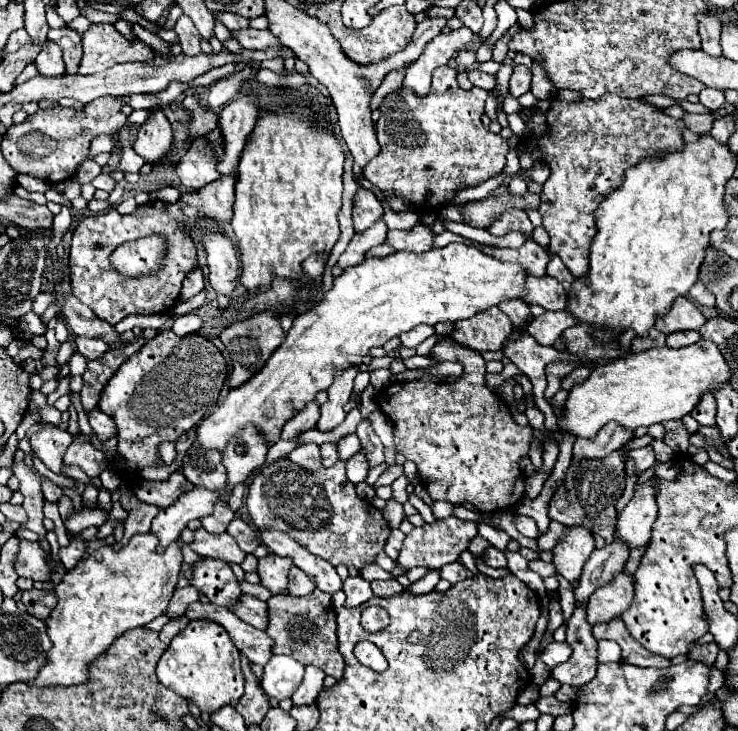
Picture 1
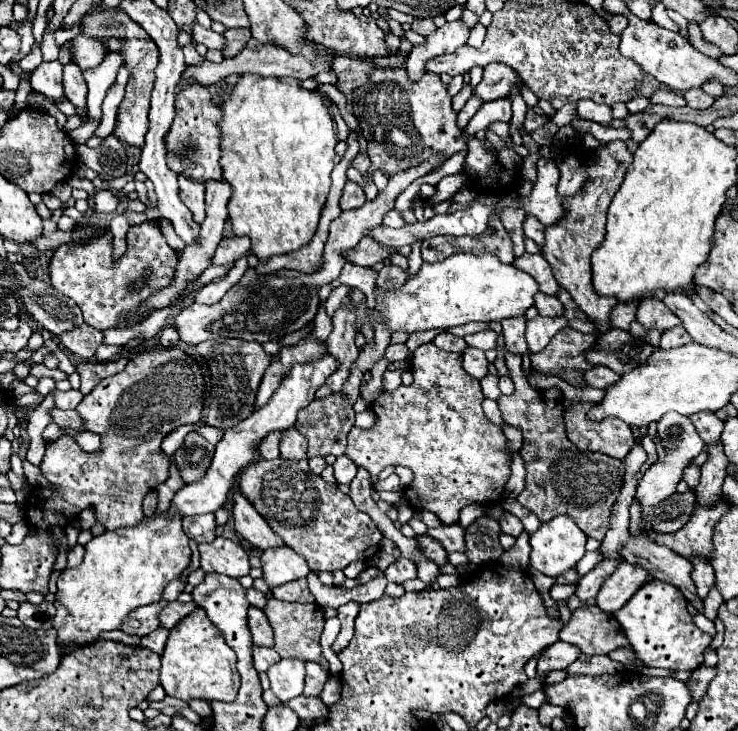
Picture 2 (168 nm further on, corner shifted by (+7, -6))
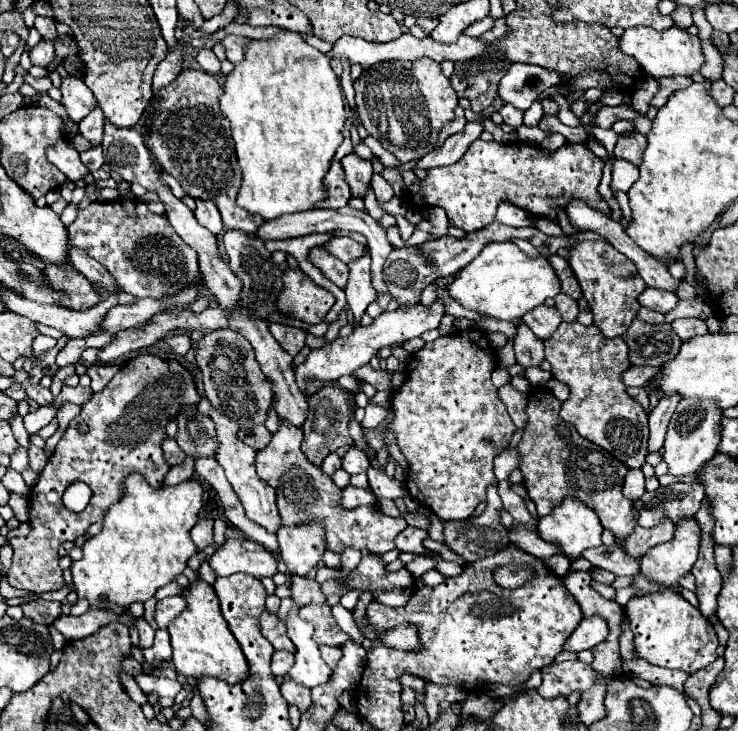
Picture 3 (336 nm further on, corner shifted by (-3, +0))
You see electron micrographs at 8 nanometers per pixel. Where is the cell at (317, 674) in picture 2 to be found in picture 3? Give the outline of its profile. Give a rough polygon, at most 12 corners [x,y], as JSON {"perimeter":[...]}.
{"perimeter":[[320,646],[324,662],[334,670],[342,658],[340,648]]}

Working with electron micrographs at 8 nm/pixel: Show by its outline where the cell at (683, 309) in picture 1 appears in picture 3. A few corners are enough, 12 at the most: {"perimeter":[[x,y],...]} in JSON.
{"perimeter":[[646,288],[640,306],[668,314],[678,304],[668,290]]}

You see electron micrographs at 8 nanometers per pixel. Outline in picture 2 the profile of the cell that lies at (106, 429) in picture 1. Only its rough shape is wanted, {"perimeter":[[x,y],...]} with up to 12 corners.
{"perimeter":[[52,408],[50,416],[60,428],[82,428],[76,410]]}

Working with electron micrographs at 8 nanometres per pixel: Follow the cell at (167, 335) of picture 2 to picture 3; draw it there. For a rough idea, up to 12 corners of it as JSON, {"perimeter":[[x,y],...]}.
{"perimeter":[[190,334],[168,336],[176,356],[184,356],[190,350]]}

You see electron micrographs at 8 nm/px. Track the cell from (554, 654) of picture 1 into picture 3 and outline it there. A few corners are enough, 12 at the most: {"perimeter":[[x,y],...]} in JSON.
{"perimeter":[[584,618],[564,642],[566,652],[594,648],[608,634],[602,618]]}

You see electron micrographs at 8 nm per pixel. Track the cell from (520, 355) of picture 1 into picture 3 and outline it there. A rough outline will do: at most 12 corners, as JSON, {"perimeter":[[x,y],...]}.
{"perimeter":[[630,366],[622,374],[626,386],[646,386],[658,370]]}

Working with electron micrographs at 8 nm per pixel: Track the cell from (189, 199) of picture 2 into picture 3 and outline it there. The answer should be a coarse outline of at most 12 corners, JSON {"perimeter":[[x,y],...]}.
{"perimeter":[[196,200],[196,220],[212,234],[222,234],[222,218],[214,202]]}

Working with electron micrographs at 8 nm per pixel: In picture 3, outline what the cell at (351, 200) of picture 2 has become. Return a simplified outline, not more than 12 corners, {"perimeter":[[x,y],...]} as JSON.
{"perimeter":[[356,154],[342,158],[352,198],[370,190],[372,164]]}

